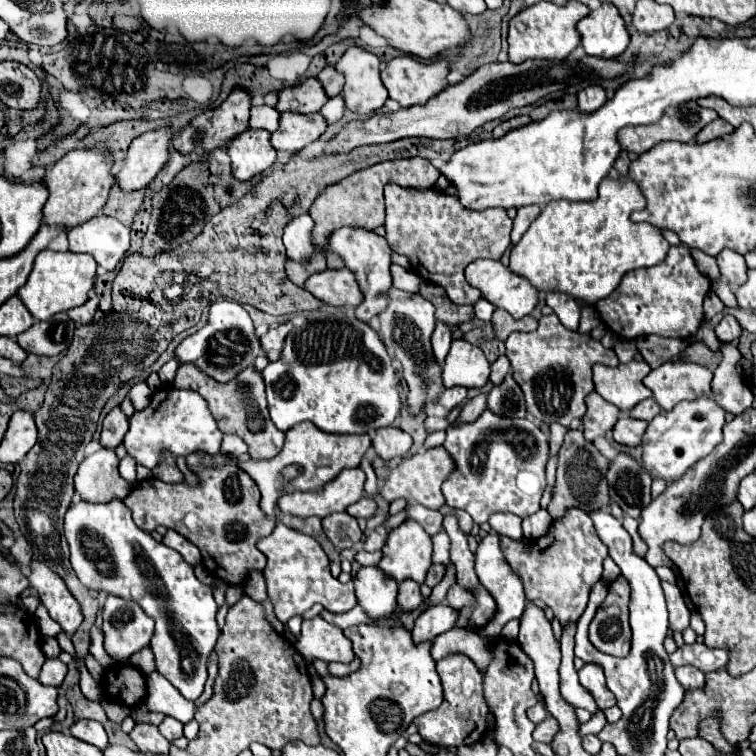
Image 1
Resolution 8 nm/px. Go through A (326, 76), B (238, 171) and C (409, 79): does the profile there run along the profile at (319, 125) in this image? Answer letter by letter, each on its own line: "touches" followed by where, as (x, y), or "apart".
A: apart
B: touches (271, 143)
C: apart

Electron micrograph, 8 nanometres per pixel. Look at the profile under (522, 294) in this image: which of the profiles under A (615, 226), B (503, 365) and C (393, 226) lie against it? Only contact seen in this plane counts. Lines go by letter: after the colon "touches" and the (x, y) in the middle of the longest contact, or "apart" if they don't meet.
A: touches (527, 280)
B: apart
C: touches (467, 279)

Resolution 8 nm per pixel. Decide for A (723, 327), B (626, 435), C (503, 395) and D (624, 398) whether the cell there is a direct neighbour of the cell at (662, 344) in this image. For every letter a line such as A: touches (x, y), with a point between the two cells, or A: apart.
A: apart
B: apart
C: apart
D: touches (647, 364)

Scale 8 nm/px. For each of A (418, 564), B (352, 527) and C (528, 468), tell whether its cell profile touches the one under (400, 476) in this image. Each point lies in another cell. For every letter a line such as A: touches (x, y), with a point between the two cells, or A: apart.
A: apart
B: apart
C: touches (449, 473)

